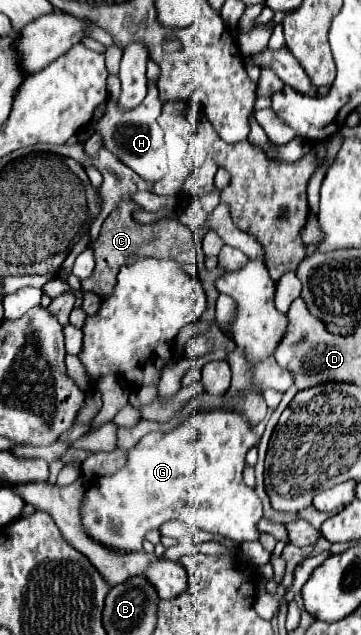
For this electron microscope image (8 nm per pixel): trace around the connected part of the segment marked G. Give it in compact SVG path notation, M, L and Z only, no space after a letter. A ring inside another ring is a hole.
M225 409L199 411L183 419L183 423L169 433L145 435L133 449L127 451L125 467L113 475L99 477L85 489L81 503L81 527L85 535L113 551L141 551L147 531L159 529L163 523L177 519L187 525L223 535L237 545L249 539L259 539L255 525L263 517L261 499L243 481L245 455L257 445L257 441L259 439L251 429L249 419L243 413Z

